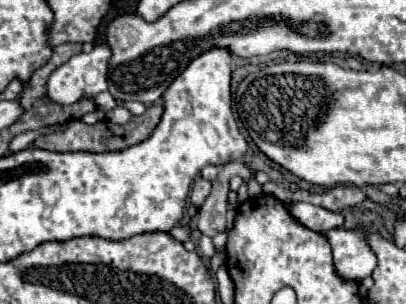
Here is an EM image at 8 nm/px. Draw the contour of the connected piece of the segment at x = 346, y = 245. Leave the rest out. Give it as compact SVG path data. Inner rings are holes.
M363 226L357 228L333 228L327 230L325 236L333 248L333 262L343 278L351 278L361 282L371 276L377 266L377 256L367 244L367 230Z

